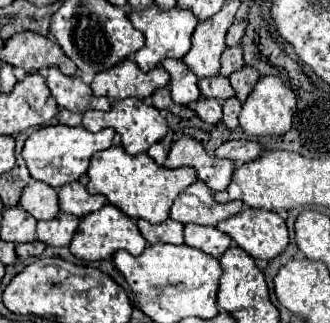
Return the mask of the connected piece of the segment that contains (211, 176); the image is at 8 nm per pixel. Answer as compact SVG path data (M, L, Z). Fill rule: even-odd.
M182 136L170 146L164 166L166 168L194 166L198 178L204 180L212 192L224 190L230 184L230 178L236 170L234 162L230 162L228 158L214 158L204 148L204 144L192 136Z

